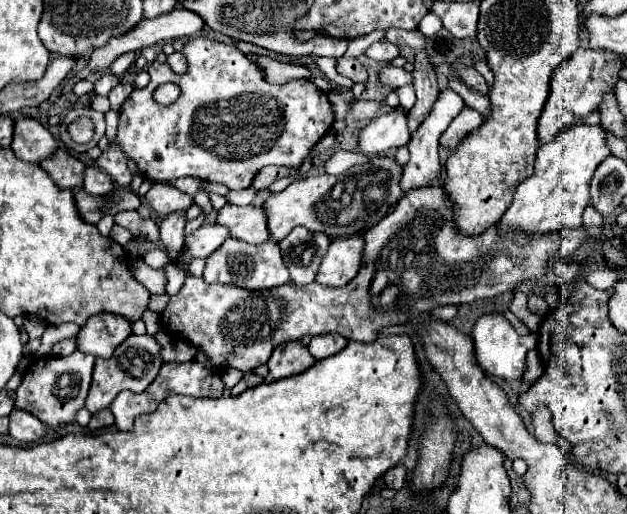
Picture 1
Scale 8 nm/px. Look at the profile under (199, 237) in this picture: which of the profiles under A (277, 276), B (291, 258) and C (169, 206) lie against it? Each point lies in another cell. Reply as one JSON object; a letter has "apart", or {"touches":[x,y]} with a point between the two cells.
{"A":{"touches":[217,248]},"B":"apart","C":"apart"}

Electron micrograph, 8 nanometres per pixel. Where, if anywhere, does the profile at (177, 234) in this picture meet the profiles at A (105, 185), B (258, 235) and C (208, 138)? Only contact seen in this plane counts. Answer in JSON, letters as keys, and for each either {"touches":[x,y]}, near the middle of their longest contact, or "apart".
{"A":"apart","B":"apart","C":"apart"}

